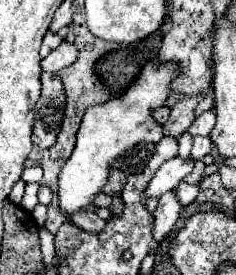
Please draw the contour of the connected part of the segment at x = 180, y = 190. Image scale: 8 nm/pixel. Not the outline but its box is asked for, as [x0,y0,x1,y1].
[174,181,198,207]

